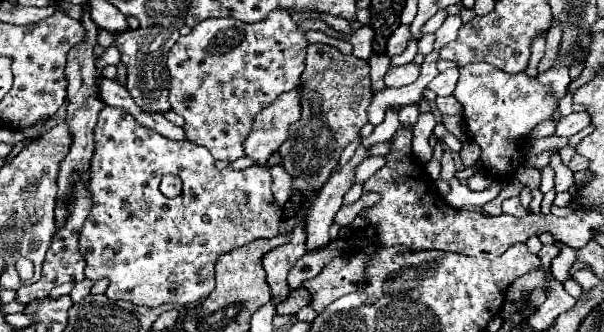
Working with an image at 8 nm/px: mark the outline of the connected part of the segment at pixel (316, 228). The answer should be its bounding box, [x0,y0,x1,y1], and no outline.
[306,146,366,250]

